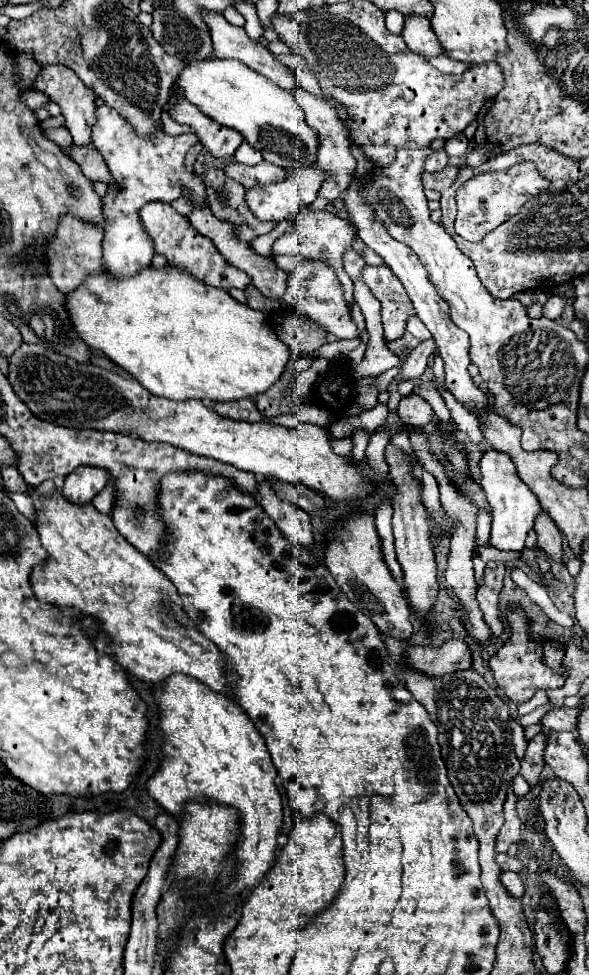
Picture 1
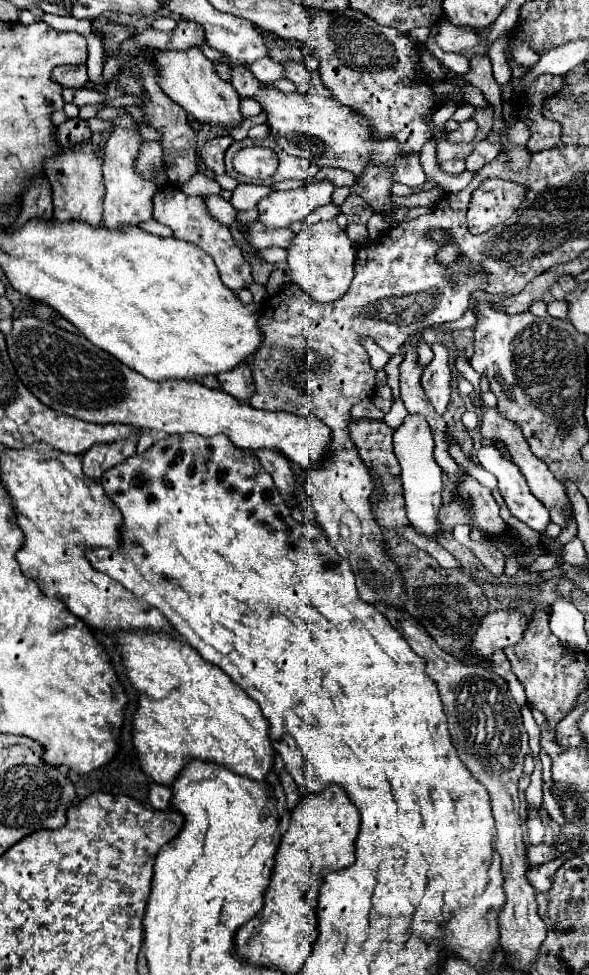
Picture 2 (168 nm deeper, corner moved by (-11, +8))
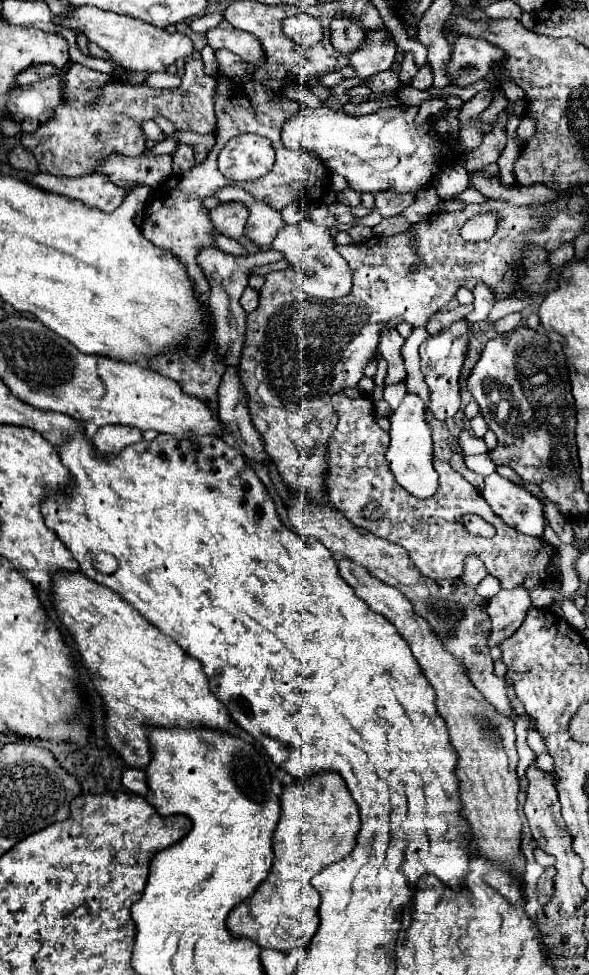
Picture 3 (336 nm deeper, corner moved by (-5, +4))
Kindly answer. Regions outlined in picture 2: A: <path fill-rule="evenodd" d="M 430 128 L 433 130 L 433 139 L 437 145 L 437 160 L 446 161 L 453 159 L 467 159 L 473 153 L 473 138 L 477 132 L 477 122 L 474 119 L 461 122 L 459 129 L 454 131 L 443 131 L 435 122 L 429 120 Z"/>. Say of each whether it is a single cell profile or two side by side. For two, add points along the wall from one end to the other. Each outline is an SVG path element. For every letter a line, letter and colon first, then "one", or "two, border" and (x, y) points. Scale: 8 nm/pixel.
A: two, border (448, 131), (446, 136), (451, 141), (470, 143)

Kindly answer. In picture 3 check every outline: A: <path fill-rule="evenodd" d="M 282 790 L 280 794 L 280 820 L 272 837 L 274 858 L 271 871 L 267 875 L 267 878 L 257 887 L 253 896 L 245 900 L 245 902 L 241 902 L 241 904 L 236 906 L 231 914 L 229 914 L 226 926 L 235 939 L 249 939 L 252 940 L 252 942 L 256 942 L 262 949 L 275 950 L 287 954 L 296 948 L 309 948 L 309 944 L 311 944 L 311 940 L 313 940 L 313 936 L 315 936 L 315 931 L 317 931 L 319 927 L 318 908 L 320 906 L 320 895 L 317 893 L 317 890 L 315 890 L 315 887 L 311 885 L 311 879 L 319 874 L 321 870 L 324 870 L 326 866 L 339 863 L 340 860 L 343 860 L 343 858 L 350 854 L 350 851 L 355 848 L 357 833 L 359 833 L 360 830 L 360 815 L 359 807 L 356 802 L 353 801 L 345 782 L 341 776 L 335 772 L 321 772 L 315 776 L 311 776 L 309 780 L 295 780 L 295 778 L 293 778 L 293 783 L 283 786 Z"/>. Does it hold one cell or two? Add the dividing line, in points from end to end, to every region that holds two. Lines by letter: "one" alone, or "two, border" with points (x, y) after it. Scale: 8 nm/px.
A: one

